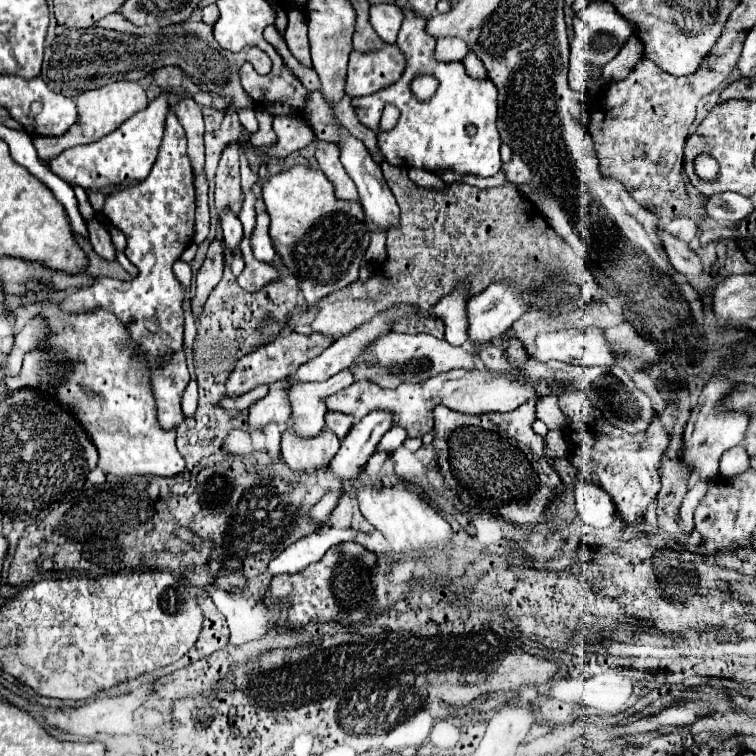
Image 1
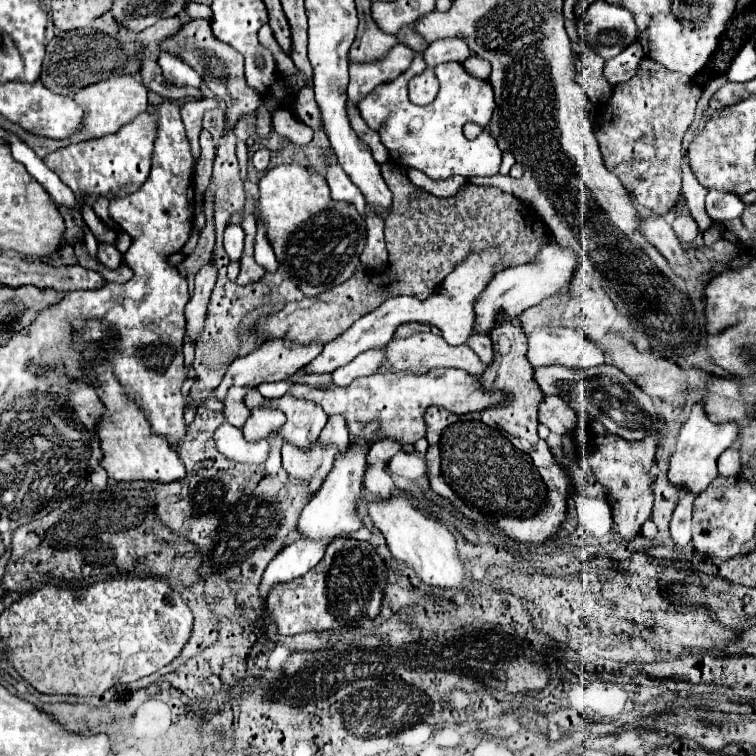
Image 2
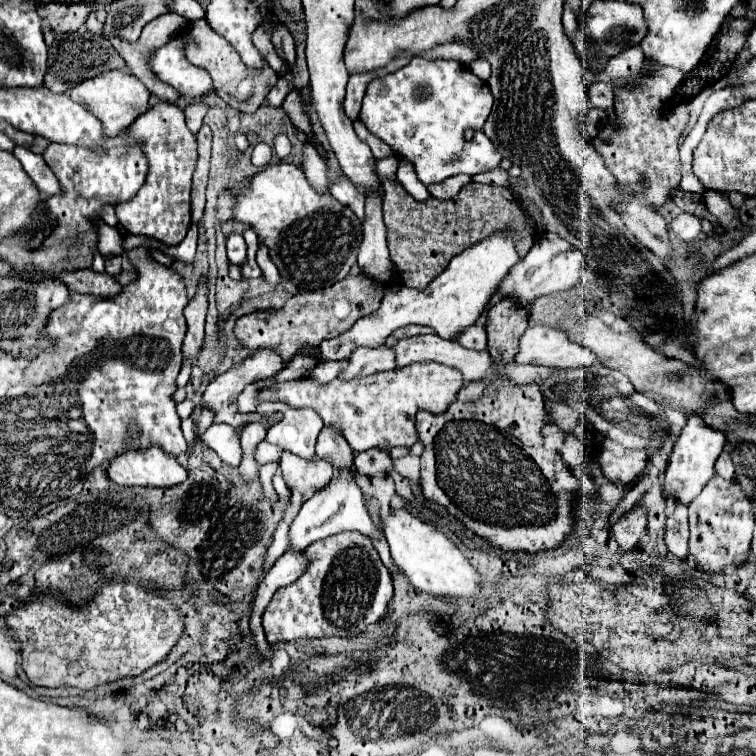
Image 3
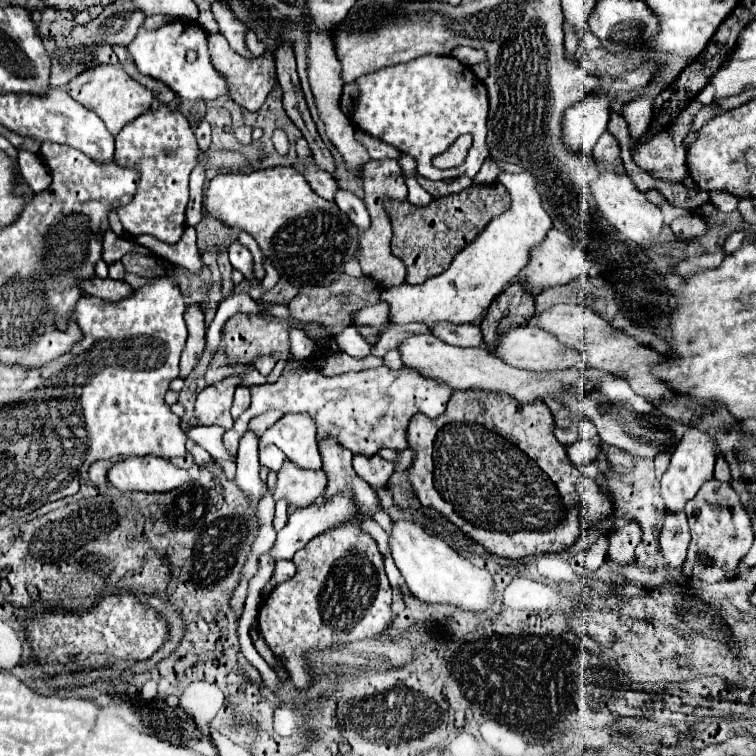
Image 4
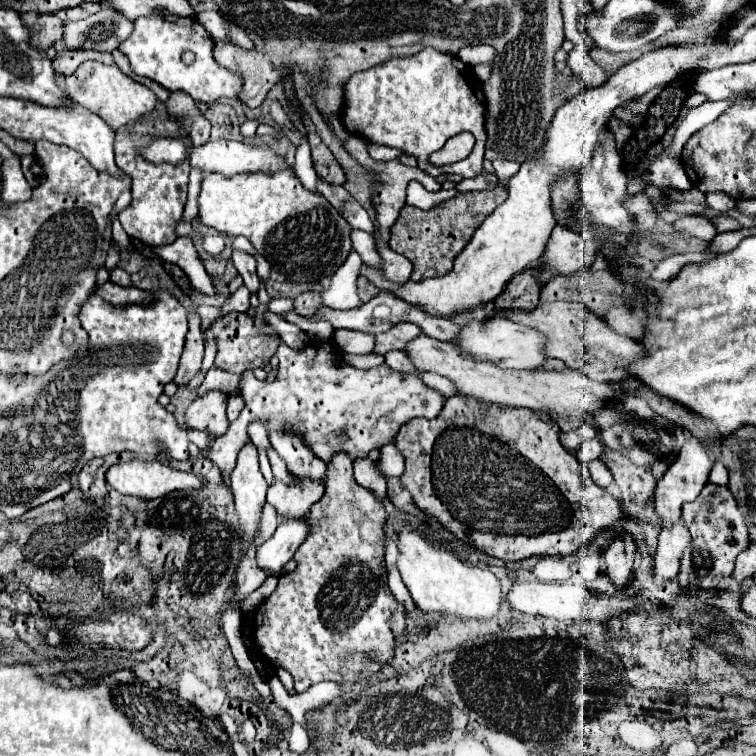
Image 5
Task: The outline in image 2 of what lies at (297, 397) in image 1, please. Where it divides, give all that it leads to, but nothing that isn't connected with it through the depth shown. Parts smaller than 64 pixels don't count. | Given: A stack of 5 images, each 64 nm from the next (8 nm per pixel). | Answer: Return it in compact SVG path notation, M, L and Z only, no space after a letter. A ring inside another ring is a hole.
M376 348L376 350L368 350L362 352L360 356L356 356L356 360L352 360L350 364L338 368L332 374L332 382L338 386L348 386L352 380L360 378L360 376L370 376L376 374L382 366L384 366L384 348ZM250 388L244 396L244 406L248 410L254 410L256 404L258 408L276 408L286 414L284 426L278 430L278 434L272 434L272 438L276 436L284 442L296 444L296 448L300 450L312 448L312 444L316 444L320 430L326 426L326 420L328 420L324 410L312 402L296 400L288 394L284 394L282 398L270 400L270 398L260 396L256 388Z

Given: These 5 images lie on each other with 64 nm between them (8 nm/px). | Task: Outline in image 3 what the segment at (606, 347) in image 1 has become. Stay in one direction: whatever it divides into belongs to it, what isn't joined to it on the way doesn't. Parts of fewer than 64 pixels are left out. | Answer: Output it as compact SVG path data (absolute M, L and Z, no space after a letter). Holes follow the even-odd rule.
M530 326L518 340L516 364L546 368L582 368L596 364L596 356L566 338L564 332L550 326Z

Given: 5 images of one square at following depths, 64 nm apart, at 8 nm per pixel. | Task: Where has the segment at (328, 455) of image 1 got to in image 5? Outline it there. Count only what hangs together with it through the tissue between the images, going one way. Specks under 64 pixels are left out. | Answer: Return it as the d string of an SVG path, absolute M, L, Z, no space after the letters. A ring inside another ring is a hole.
M300 478L294 480L296 486L274 482L268 488L266 502L272 504L282 518L304 518L310 512L310 506L316 504L324 494L324 486L320 482Z

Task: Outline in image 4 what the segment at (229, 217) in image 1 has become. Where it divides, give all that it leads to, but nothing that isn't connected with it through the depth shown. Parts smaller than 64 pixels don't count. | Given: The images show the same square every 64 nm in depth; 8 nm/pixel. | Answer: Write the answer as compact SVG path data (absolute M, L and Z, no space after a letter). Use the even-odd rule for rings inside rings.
M234 242L234 244L230 246L228 254L230 254L230 264L232 264L232 268L240 270L246 280L256 282L256 278L254 278L254 268L252 268L252 254L250 254L244 246L240 246L238 242Z

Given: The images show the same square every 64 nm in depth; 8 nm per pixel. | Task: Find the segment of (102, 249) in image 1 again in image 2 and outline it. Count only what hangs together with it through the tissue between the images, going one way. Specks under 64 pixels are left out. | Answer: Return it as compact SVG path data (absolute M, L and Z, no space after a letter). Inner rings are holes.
M100 244L100 248L98 248L98 258L100 258L100 262L102 262L106 268L110 268L110 270L114 270L114 268L118 268L118 266L122 264L122 254L120 254L114 246L102 246L102 244Z

